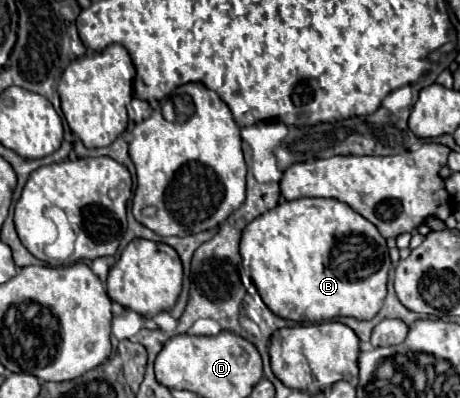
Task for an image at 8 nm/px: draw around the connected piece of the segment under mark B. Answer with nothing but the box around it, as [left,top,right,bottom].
[241,199,391,323]

